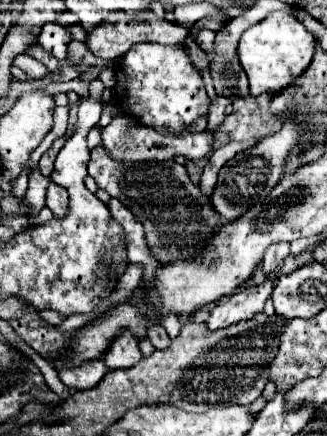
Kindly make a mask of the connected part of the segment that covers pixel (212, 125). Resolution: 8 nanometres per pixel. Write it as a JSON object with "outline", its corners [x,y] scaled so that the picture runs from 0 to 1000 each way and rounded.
{"outline":[[[667,216],[661,220],[661,229],[645,232],[636,261],[639,275],[633,284],[636,300],[645,305],[657,303],[682,282],[682,278],[691,273],[691,239],[716,234],[716,225],[722,225],[722,216],[709,216],[709,220],[679,220],[679,216]]]}

